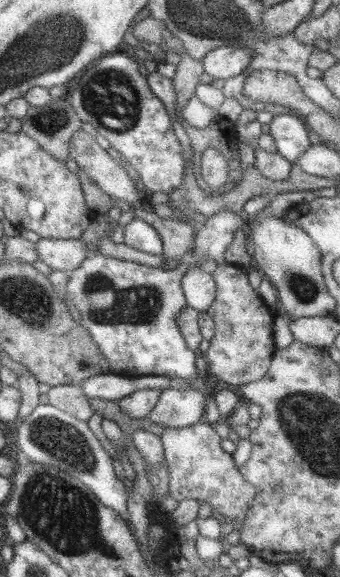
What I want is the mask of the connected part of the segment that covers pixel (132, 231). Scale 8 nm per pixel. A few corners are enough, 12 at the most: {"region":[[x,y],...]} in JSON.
{"region":[[133,217],[122,228],[123,244],[162,254],[162,240],[143,219]]}

